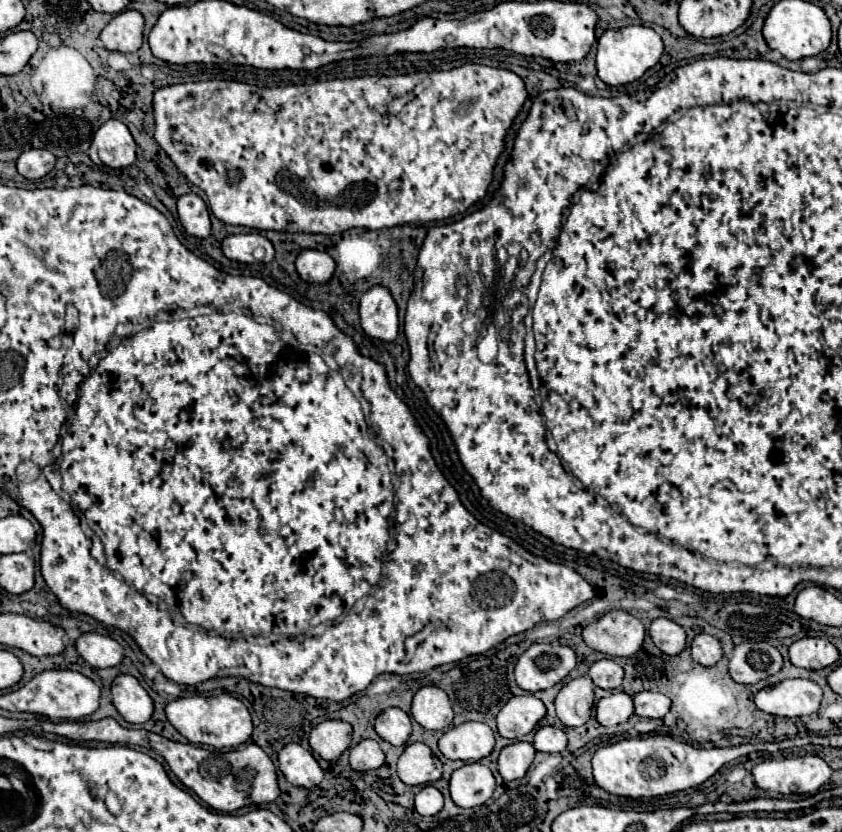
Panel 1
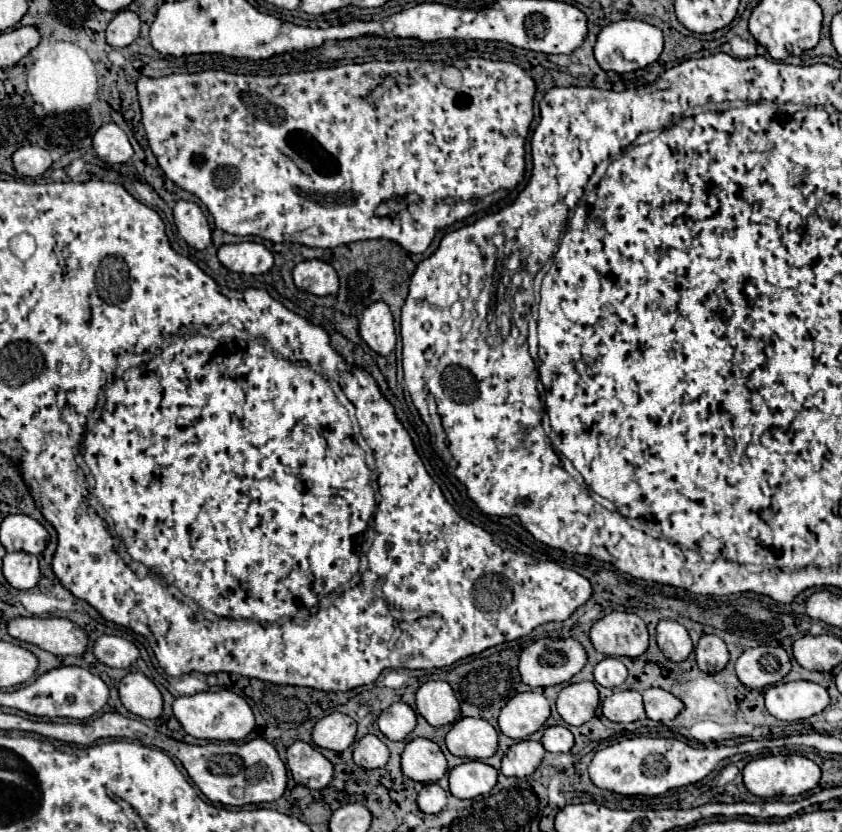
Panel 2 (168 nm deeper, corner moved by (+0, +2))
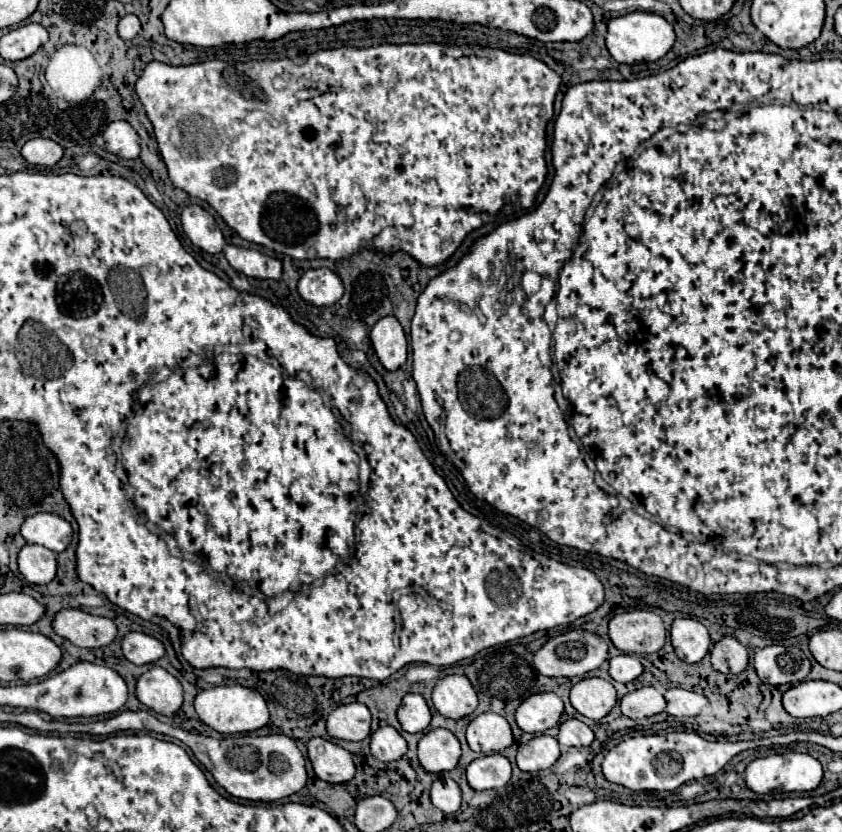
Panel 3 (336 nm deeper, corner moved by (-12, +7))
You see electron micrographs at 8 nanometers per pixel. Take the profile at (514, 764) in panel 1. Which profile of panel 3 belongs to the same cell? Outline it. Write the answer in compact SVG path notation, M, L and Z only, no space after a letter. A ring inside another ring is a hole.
M535 735L517 749L517 765L521 771L549 769L559 759L559 741L547 735Z

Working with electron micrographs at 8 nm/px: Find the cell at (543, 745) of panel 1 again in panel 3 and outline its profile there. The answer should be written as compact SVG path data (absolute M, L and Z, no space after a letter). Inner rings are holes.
M579 719L563 721L559 737L557 737L557 741L565 747L587 747L593 743L593 739L595 739L593 729Z

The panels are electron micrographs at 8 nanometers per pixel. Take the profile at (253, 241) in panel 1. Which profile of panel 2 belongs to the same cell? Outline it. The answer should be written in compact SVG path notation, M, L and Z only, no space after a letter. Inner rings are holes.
M251 240L223 244L217 258L225 268L243 274L265 274L273 266L273 254L263 244Z

